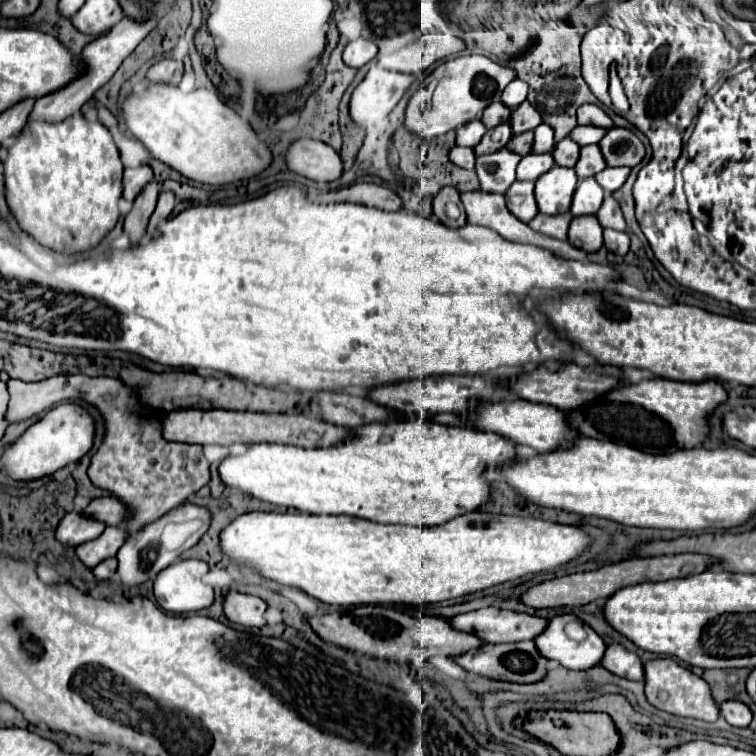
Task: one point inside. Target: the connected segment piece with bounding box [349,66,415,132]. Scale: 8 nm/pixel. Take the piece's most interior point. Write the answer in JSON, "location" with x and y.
{"location":[376,96]}

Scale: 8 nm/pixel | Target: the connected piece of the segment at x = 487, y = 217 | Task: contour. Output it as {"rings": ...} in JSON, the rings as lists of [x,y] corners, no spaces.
{"rings":[[[475,190],[475,192],[461,192],[461,202],[465,206],[467,212],[467,222],[469,224],[477,224],[477,226],[485,226],[495,230],[497,234],[501,234],[503,238],[511,240],[511,242],[523,242],[523,244],[533,244],[539,248],[549,250],[551,254],[565,258],[565,260],[583,260],[587,254],[575,246],[571,246],[569,242],[563,240],[555,240],[551,236],[543,236],[539,232],[533,232],[525,222],[519,222],[505,206],[505,194],[497,194],[497,192],[483,192],[483,190]]]}

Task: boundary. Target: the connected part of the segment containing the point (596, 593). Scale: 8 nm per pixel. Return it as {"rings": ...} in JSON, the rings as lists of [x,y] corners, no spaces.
{"rings":[[[673,554],[673,556],[653,556],[653,558],[631,558],[621,560],[615,564],[607,564],[603,568],[591,570],[591,572],[577,572],[567,574],[561,578],[539,582],[531,588],[527,588],[519,602],[531,608],[555,608],[555,606],[577,606],[577,604],[589,604],[597,598],[609,598],[615,590],[639,584],[639,582],[659,582],[659,580],[671,580],[671,578],[683,578],[689,574],[699,574],[707,570],[707,566],[713,560],[703,554]]]}

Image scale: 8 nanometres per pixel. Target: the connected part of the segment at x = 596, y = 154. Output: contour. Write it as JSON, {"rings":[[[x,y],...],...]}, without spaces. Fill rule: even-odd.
{"rings":[[[591,144],[591,146],[581,146],[581,156],[579,156],[579,162],[575,164],[575,172],[577,172],[577,178],[583,180],[583,178],[589,178],[589,176],[595,176],[597,172],[601,172],[605,168],[605,160],[603,160],[603,154],[599,150],[597,144]]]}

